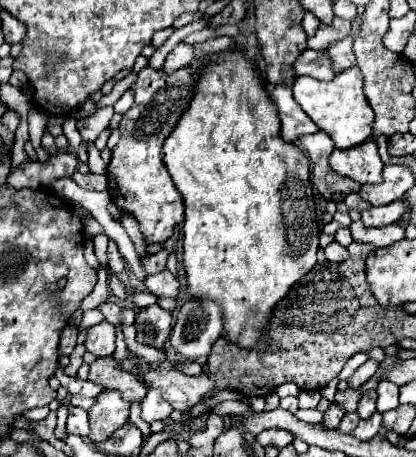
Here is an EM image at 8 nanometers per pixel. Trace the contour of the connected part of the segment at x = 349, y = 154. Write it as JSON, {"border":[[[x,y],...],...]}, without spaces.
{"border":[[[369,139],[351,149],[333,149],[329,165],[339,175],[345,175],[357,183],[381,183],[383,161],[377,153],[377,145]]]}

